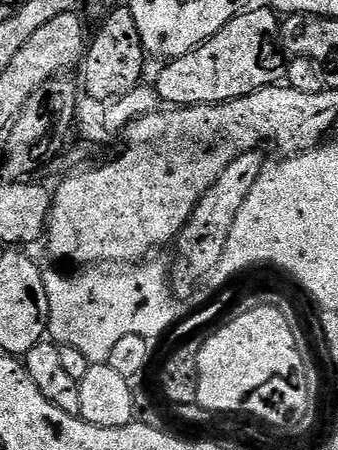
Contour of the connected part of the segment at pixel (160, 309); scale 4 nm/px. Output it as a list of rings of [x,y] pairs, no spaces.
[[[153,261],[125,264],[120,268],[81,268],[78,274],[60,274],[57,270],[42,269],[49,309],[48,337],[60,347],[70,346],[75,348],[75,352],[83,352],[90,364],[108,363],[115,344],[126,336],[143,336],[150,340],[161,338],[164,334],[166,337],[179,321],[179,302],[173,293],[170,263]]]

